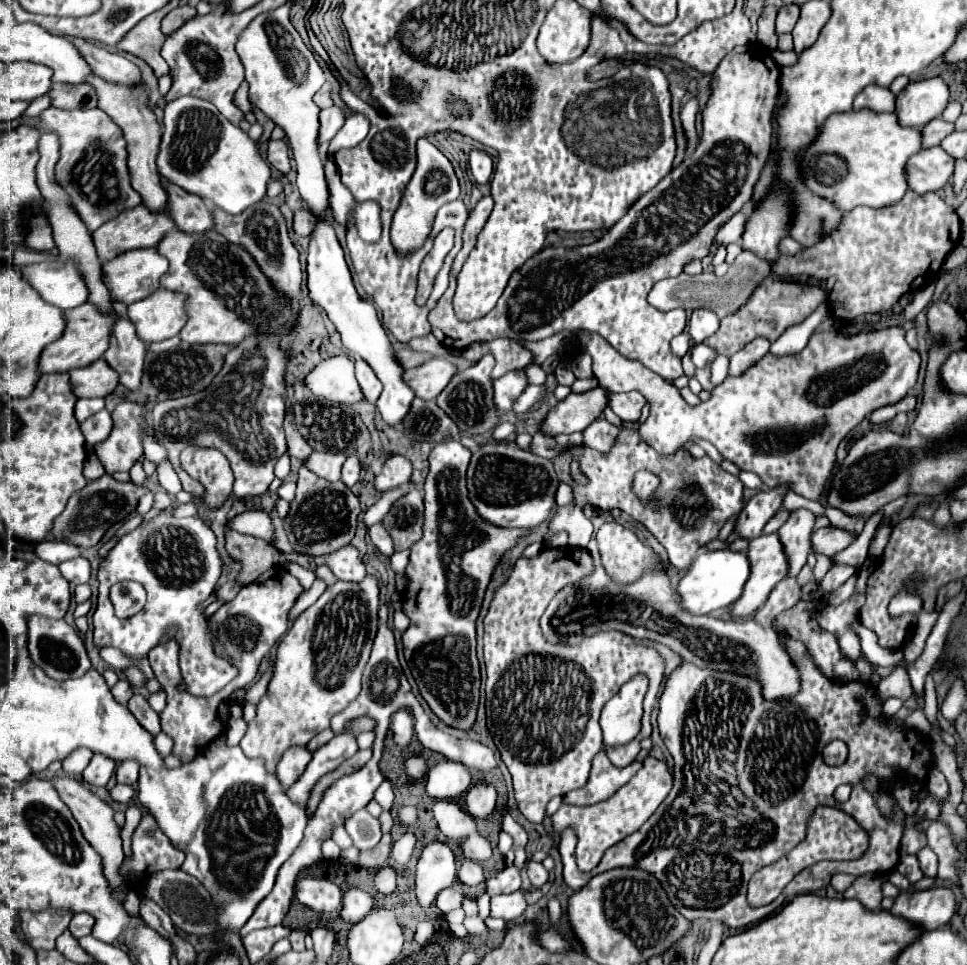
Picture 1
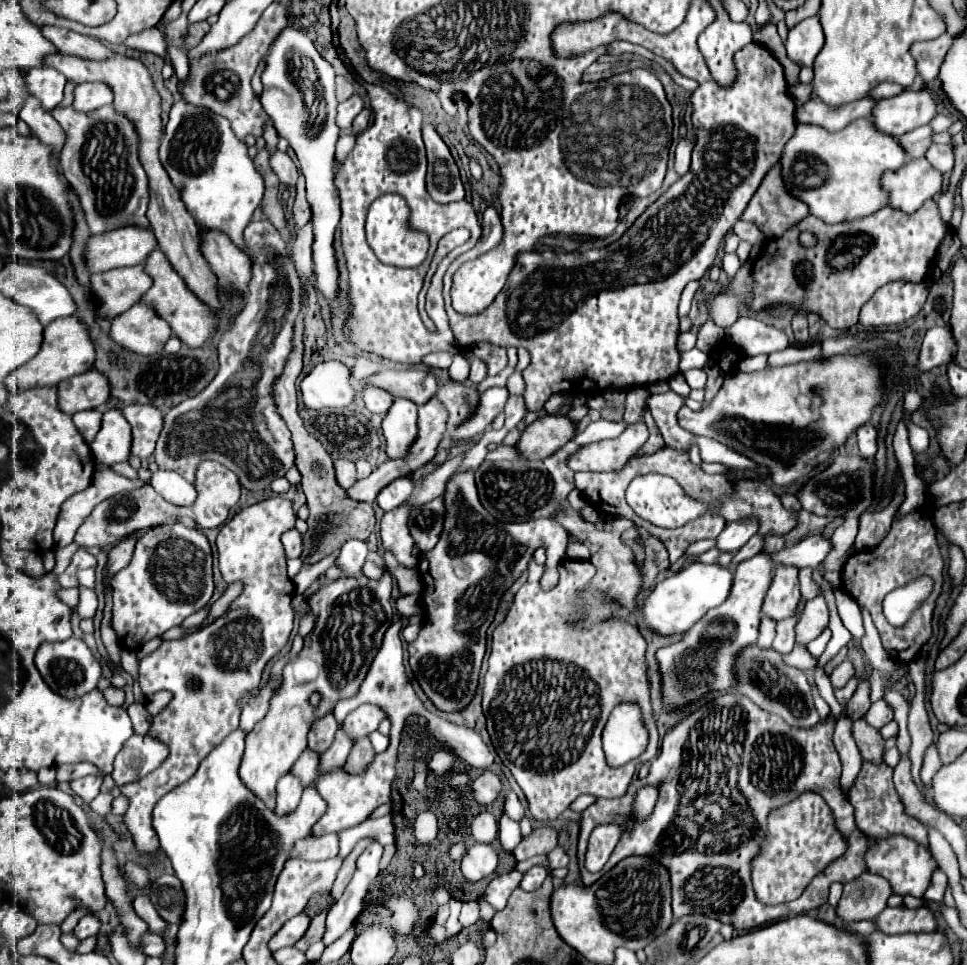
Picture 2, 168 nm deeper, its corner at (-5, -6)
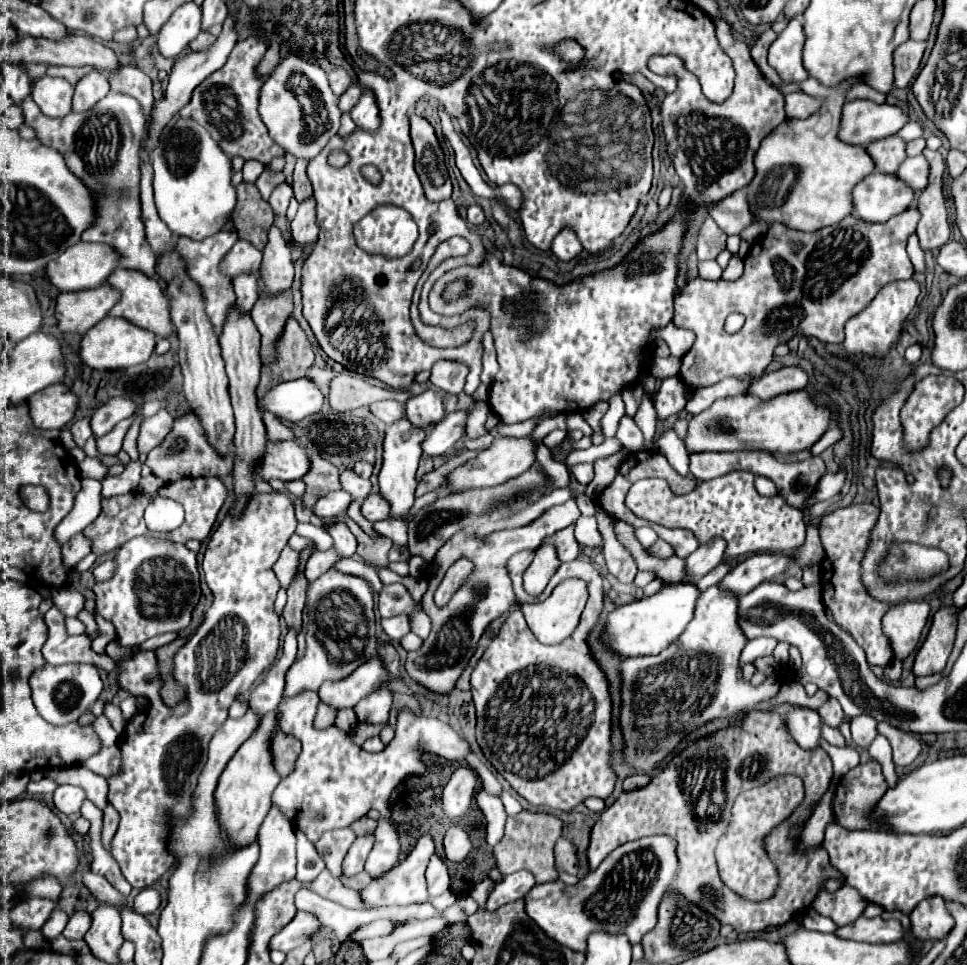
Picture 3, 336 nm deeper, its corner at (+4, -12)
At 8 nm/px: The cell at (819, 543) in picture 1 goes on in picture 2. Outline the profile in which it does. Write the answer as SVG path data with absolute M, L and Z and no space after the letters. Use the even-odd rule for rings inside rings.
M807 536L793 546L785 546L773 554L775 564L787 564L795 568L819 568L825 556L831 552L831 542L823 536Z

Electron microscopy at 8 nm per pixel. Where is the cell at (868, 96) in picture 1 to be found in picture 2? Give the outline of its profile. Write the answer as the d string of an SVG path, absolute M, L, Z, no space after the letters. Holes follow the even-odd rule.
M861 98L859 102L849 102L847 106L835 108L835 106L827 106L821 100L819 102L809 100L797 108L795 118L797 118L797 122L811 122L811 124L823 126L825 130L837 132L837 130L845 128L855 118L871 116L873 104L875 104L873 98Z

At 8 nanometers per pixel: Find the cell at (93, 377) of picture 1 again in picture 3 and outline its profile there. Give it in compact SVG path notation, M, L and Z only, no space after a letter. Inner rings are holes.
M52 384L28 398L30 416L36 428L64 428L76 414L78 398L66 384Z

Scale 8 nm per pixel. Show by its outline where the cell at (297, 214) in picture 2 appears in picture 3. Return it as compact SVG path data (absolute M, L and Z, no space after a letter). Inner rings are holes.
M298 160L298 162L296 162L292 188L294 188L294 198L296 198L298 202L304 202L306 198L312 196L312 184L310 184L310 180L308 180L308 176L306 176L306 162L304 162L304 160Z

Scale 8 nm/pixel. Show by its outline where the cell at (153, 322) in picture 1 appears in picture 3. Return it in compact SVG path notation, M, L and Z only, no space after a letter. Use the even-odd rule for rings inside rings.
M104 318L94 328L90 328L80 342L80 358L86 366L96 370L122 370L146 362L154 354L156 334L144 328L134 326L124 318Z

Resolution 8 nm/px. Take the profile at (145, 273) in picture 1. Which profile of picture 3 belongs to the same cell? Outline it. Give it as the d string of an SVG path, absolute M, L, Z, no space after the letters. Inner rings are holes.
M102 284L90 290L62 292L56 304L58 326L62 332L86 334L88 328L108 316L118 300L120 294L110 284Z

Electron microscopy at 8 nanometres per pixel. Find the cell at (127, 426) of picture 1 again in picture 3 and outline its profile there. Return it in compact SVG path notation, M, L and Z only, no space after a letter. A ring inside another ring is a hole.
M158 410L154 416L144 418L136 440L138 452L148 454L154 446L158 446L164 440L166 432L170 430L170 424L172 424L172 416L168 410Z

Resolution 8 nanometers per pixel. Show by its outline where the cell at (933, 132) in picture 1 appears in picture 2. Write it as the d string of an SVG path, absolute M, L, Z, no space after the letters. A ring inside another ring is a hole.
M921 126L917 130L911 130L911 132L903 134L903 136L899 136L897 142L899 142L899 146L903 146L905 154L911 160L915 160L915 158L921 158L927 152L927 148L931 146L931 136L933 136L931 128L929 126Z

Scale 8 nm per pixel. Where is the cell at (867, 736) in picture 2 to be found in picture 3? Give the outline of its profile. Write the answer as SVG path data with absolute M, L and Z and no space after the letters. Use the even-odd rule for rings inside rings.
M822 722L822 736L832 744L832 746L846 746L846 738L840 734L840 730L836 730L836 728L830 728L828 724L824 724Z

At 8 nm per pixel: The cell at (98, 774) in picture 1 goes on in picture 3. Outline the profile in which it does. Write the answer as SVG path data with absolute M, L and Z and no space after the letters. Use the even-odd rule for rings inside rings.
M58 786L54 792L54 806L62 812L62 814L72 814L72 812L80 812L82 802L86 800L86 792L80 786Z

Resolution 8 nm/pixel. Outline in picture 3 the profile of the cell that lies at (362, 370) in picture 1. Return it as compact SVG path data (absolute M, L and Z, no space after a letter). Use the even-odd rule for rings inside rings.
M382 400L382 402L374 402L368 406L372 416L376 416L378 420L382 420L384 424L392 424L394 420L400 420L404 416L404 408L396 402L396 400Z

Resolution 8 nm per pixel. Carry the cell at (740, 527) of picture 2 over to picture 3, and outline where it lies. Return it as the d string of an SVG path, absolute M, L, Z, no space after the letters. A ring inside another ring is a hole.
M714 538L706 544L702 544L696 552L692 552L686 558L686 570L692 574L692 580L700 580L708 570L716 568L724 560L726 540Z

